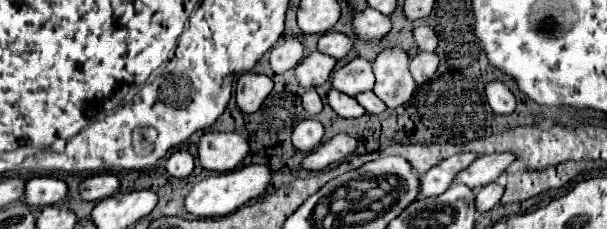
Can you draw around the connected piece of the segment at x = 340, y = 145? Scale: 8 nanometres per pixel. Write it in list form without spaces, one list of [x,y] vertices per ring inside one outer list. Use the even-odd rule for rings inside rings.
[[[338,134],[332,140],[314,148],[308,156],[304,156],[304,160],[300,162],[300,168],[310,170],[310,172],[320,172],[332,164],[342,162],[348,154],[352,154],[356,150],[356,146],[358,146],[356,138],[352,138],[348,134]]]

